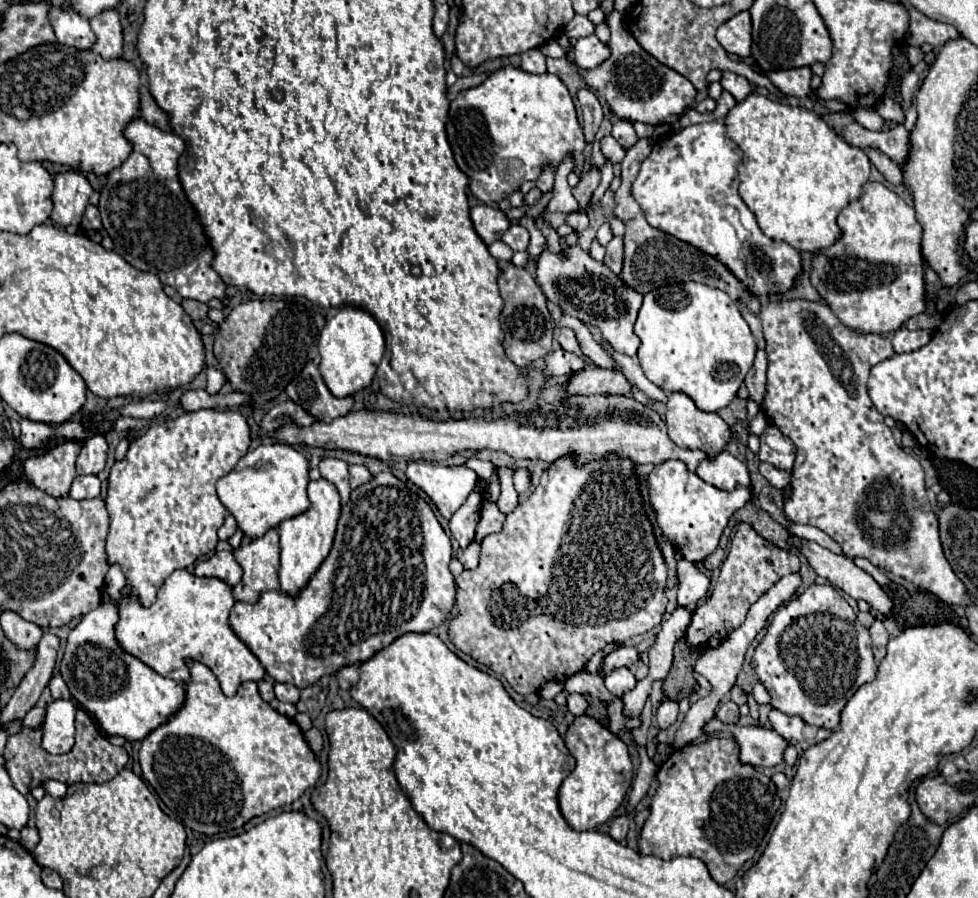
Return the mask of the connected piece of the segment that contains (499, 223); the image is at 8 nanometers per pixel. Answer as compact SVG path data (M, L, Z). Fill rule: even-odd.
M487 205L473 207L471 209L471 221L473 221L475 233L481 237L481 241L485 245L491 245L493 241L501 239L505 229L509 229L509 225L511 225L499 209L493 209Z

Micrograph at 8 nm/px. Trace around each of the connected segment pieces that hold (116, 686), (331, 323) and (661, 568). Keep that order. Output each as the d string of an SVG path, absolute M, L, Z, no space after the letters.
M113 565L105 577L105 591L111 595L111 601L101 603L97 609L83 615L81 623L69 633L59 673L73 699L87 709L87 713L107 735L119 735L127 741L141 741L149 731L161 725L165 717L171 717L181 707L185 689L181 683L155 673L143 661L127 653L115 639L123 587L125 577L121 569Z
M345 305L323 327L317 349L321 355L319 369L325 379L325 385L335 397L347 397L361 391L363 387L371 383L377 371L377 365L381 363L383 353L385 353L385 337L379 323L369 311L361 307Z
M573 453L559 457L543 471L535 491L507 515L505 529L481 541L479 567L455 579L459 615L449 623L451 643L505 677L517 693L535 693L551 679L565 681L579 673L597 651L625 643L631 635L641 635L661 623L667 607L667 565L645 513L635 467L629 457L583 465L577 465Z

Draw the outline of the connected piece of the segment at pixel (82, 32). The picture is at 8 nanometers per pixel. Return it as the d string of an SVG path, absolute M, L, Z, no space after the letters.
M53 5L49 11L49 23L55 31L55 37L59 43L67 47L77 49L91 49L93 45L93 31L89 27L89 21L79 17L77 13Z

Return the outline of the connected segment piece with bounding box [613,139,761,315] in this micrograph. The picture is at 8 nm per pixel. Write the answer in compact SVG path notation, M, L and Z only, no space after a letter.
M639 139L625 155L623 163L621 163L621 187L615 191L615 209L613 209L613 215L617 219L621 219L625 223L625 259L623 259L623 271L621 271L621 281L635 289L637 293L645 295L657 287L665 287L665 285L671 285L671 283L685 283L685 281L697 281L697 283L705 283L709 287L715 287L715 289L721 289L725 291L733 301L739 301L743 299L749 313L753 315L759 315L761 311L761 303L759 303L759 297L753 295L721 261L717 261L715 257L703 253L701 249L689 245L689 243L683 243L655 227L651 227L643 213L641 213L641 207L633 201L633 197L629 195L629 189L631 189L631 183L633 179L637 177L637 171L641 167L641 161L651 153L651 139Z

